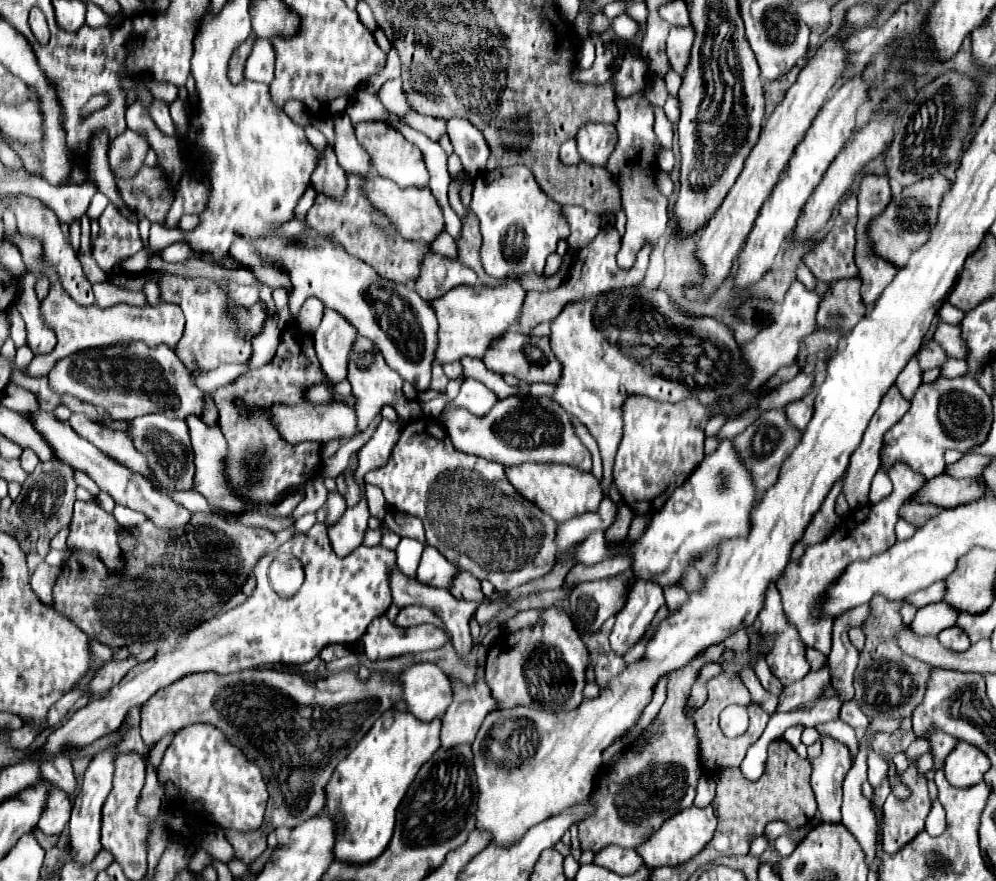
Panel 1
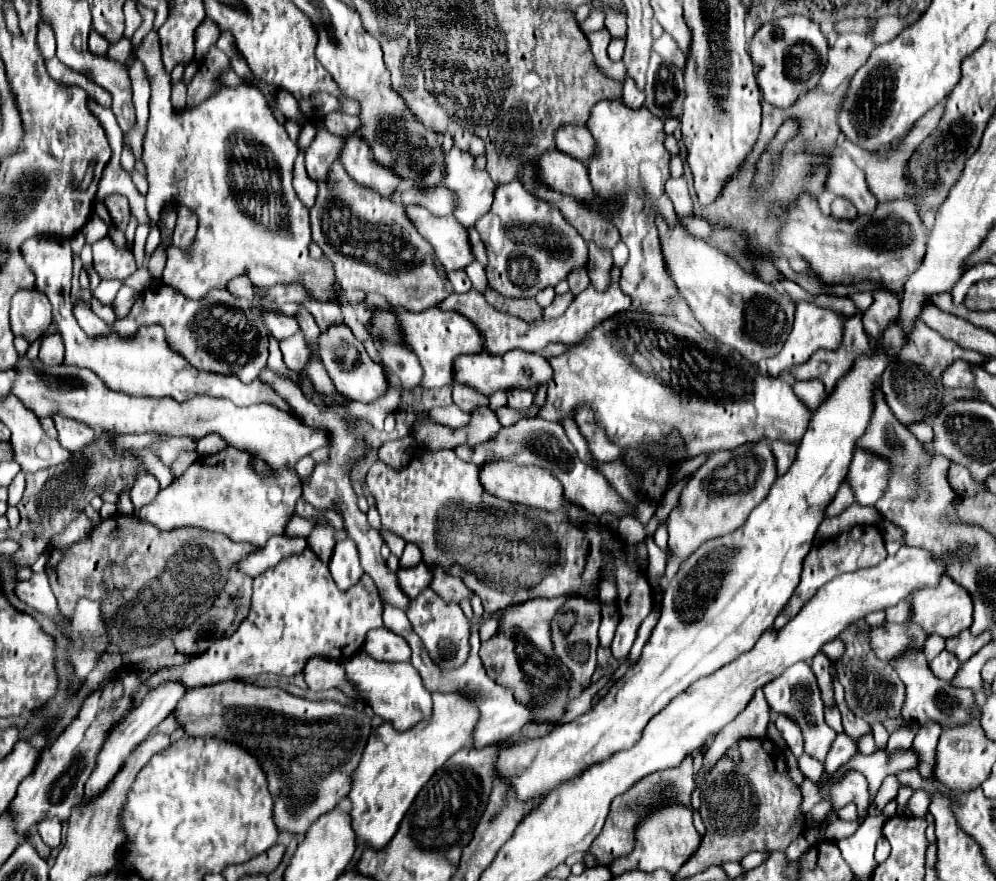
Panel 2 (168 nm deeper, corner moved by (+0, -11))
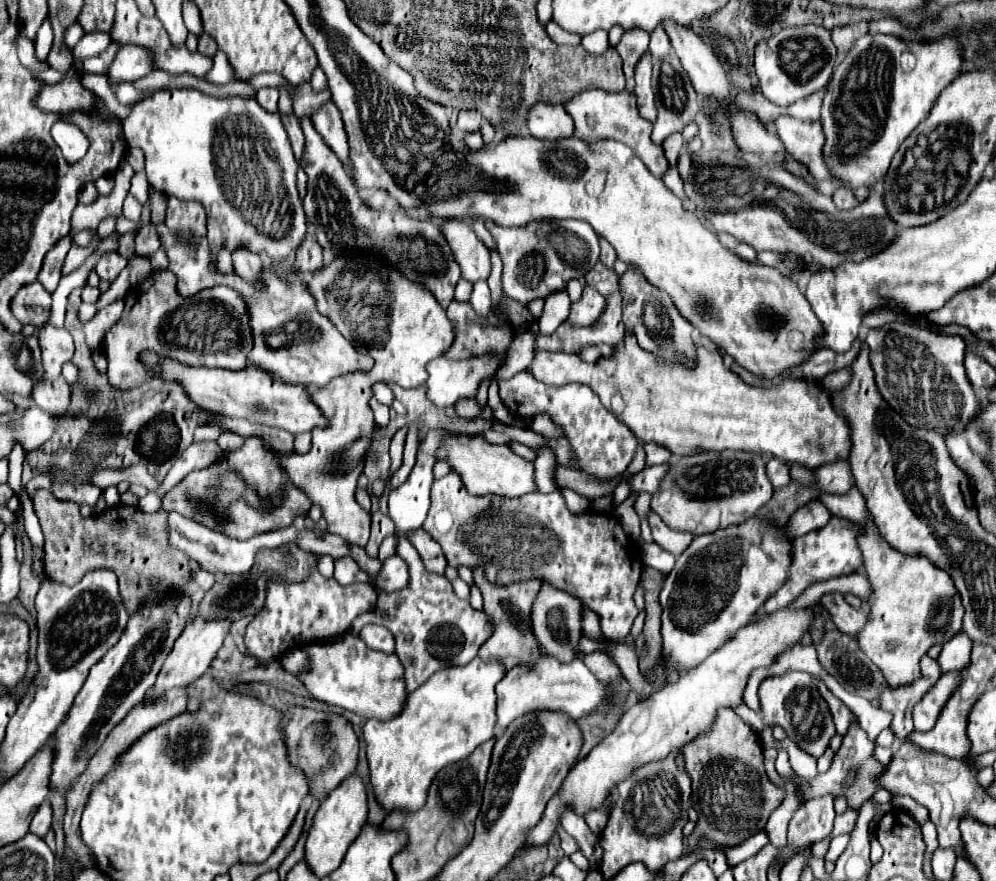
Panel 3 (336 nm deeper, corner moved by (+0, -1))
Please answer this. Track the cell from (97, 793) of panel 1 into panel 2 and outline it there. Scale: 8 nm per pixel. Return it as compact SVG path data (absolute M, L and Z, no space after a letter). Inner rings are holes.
M174 682L172 684L164 684L164 686L156 688L156 690L152 690L142 700L142 704L124 722L120 722L110 732L108 742L104 742L104 750L100 750L100 758L96 760L96 770L92 770L92 778L88 778L88 786L84 790L84 800L86 802L92 800L92 798L96 798L96 796L100 796L108 788L108 784L112 782L112 778L120 772L120 766L124 766L128 754L132 754L132 750L136 750L136 746L140 746L140 742L144 738L148 738L150 730L154 730L168 714L172 714L172 710L176 708L176 704L184 696L184 692L186 692L186 688L182 684L174 684Z

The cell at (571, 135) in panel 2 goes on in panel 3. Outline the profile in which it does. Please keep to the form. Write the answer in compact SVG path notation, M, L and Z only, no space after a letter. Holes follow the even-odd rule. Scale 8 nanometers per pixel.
M534 104L526 116L526 126L532 136L542 140L558 140L574 134L574 122L562 108L562 104Z

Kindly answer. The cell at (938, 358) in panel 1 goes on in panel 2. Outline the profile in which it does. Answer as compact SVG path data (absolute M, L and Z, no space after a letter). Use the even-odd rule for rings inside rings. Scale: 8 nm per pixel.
M956 360L952 362L952 366L948 366L948 370L944 370L942 374L942 384L946 388L972 388L974 386L974 376L970 372L970 364L966 360Z

